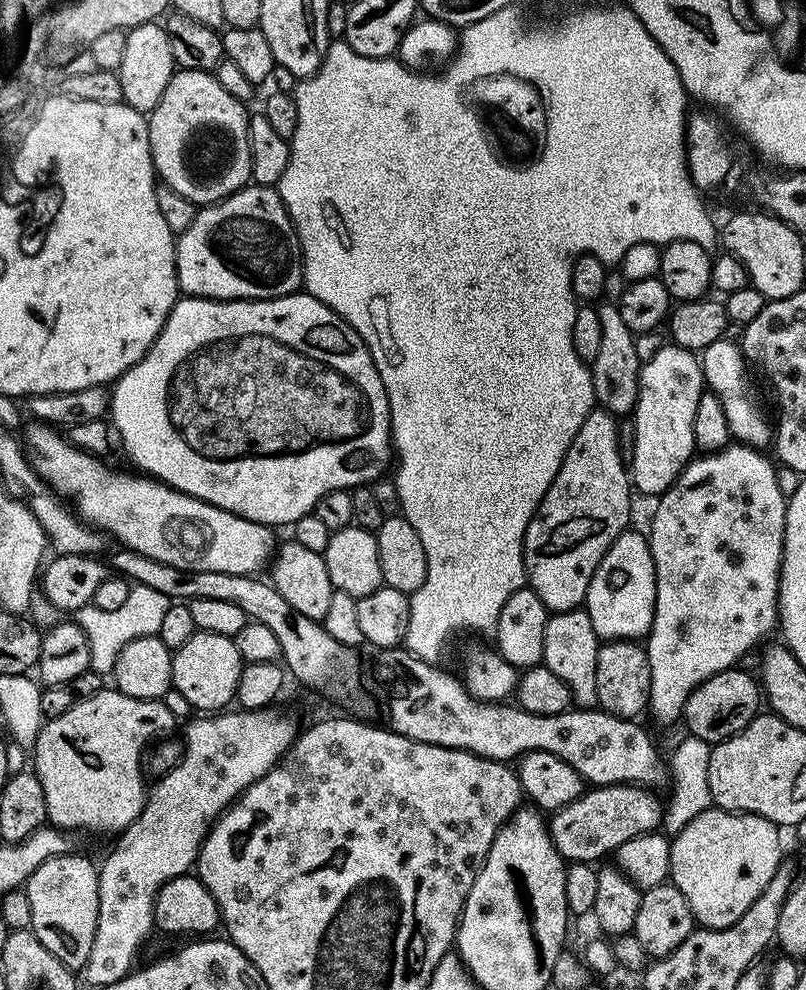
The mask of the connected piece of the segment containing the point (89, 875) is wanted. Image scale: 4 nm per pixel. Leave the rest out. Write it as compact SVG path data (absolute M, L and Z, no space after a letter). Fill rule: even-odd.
M84 854L55 856L28 879L26 893L30 904L30 930L68 968L83 970L86 958L90 958L90 946L94 946L94 930L98 926L98 882L97 865L91 864Z

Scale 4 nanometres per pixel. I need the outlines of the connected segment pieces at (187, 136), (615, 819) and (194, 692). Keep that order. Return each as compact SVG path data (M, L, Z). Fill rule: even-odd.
M189 68L173 71L166 86L166 94L162 94L158 106L154 106L154 110L146 116L152 167L162 183L172 190L178 190L182 198L197 206L216 204L238 190L249 187L252 180L252 155L248 137L250 112L244 108L247 107L238 98L234 98L234 94L226 91L212 72Z
M602 784L589 787L576 800L571 800L566 806L557 808L547 821L548 833L558 850L558 854L566 862L591 865L594 860L600 860L604 855L615 853L623 843L641 833L655 833L662 824L662 800L655 791L639 784Z
M197 630L186 646L173 651L172 688L190 707L197 708L197 713L216 714L235 701L238 678L244 665L233 637Z

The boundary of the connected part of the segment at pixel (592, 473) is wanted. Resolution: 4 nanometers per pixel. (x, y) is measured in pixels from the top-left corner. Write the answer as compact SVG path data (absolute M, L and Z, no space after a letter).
M593 407L574 434L550 490L528 523L524 535L526 584L542 598L549 613L569 612L587 601L594 570L598 570L610 545L629 527L634 489L625 453L620 453L616 423L617 417L611 412Z

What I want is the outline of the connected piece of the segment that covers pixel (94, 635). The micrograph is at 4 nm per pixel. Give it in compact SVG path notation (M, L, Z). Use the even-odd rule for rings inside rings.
M133 583L129 597L118 610L100 610L93 606L81 608L75 613L75 623L80 625L90 642L91 671L108 674L113 671L118 662L118 654L134 642L134 638L159 636L162 621L166 615L170 599L166 594L151 589L150 586Z

